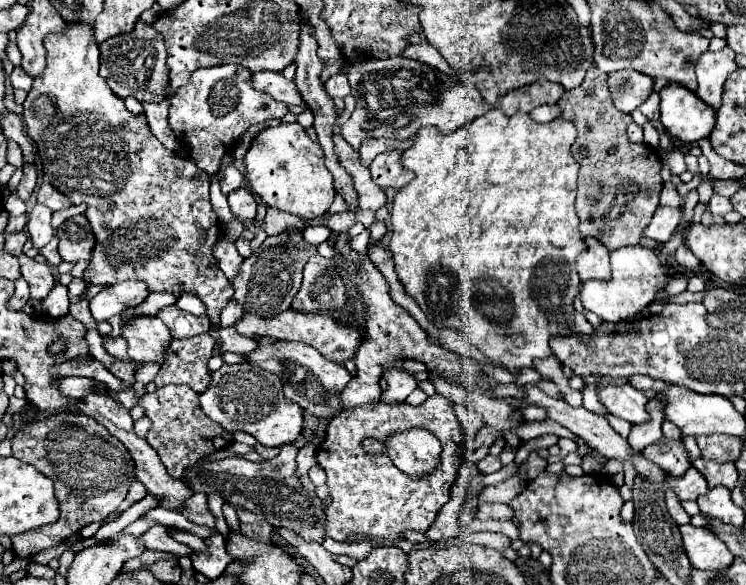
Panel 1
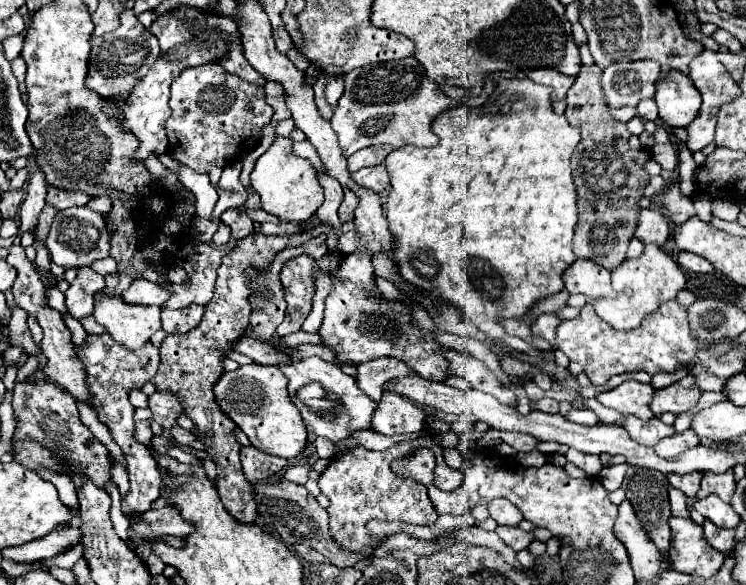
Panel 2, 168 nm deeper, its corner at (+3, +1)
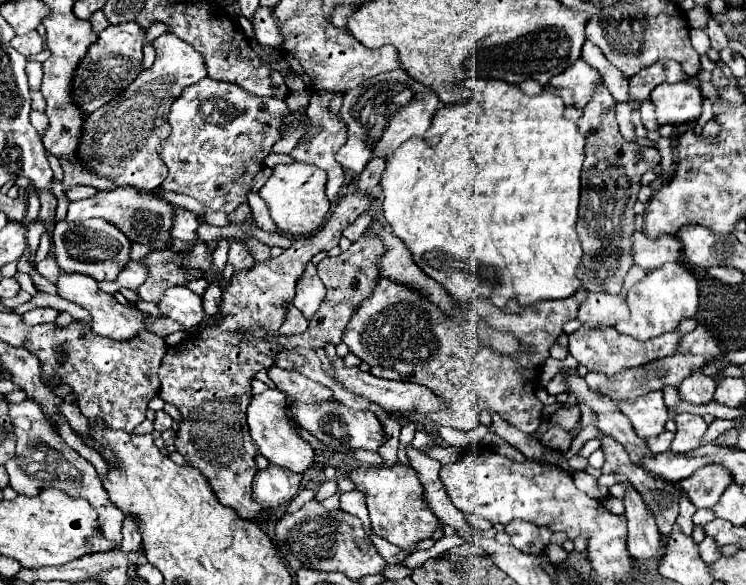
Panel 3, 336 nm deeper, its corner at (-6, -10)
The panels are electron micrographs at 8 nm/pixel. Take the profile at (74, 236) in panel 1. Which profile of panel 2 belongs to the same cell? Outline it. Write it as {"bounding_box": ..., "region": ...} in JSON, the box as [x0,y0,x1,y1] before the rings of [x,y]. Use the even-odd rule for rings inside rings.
{"bounding_box":[46,207,110,267],"region":[[[70,207],[64,211],[58,211],[52,225],[50,225],[50,233],[46,237],[46,247],[50,251],[50,259],[52,263],[60,265],[60,267],[86,267],[92,265],[98,259],[108,257],[110,251],[110,233],[108,233],[108,225],[106,225],[106,217],[98,211],[92,211],[88,207]]]}

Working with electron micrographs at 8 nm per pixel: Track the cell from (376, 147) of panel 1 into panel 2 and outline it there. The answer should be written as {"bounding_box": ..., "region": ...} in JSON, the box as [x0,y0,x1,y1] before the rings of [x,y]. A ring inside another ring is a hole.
{"bounding_box":[348,145,392,173],"region":[[[376,145],[376,147],[368,147],[368,149],[360,149],[354,155],[348,157],[348,169],[350,173],[362,169],[362,167],[374,167],[384,163],[386,155],[392,151],[390,145]]]}

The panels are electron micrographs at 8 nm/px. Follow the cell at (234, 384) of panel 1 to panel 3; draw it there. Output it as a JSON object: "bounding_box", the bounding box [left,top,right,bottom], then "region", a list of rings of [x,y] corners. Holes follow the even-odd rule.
{"bounding_box":[247,390,315,472],"region":[[[265,390],[263,394],[257,394],[251,398],[247,406],[247,424],[253,438],[253,444],[259,448],[259,454],[263,454],[269,462],[275,466],[287,468],[291,472],[305,472],[313,466],[315,450],[309,442],[305,442],[299,436],[299,424],[287,414],[287,394],[281,390]]]}

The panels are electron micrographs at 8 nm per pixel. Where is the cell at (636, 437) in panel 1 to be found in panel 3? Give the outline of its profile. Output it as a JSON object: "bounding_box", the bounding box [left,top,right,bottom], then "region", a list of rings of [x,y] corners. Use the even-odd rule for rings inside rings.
{"bounding_box":[679,372,715,404],"region":[[[695,372],[693,376],[685,378],[679,386],[679,398],[691,404],[709,404],[715,394],[715,380],[707,378],[701,372]]]}

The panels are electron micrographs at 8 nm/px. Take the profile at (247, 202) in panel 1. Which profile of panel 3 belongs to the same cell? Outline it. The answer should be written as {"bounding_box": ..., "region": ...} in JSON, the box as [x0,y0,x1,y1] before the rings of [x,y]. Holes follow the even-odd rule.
{"bounding_box":[229,240,253,270],"region":[[[233,240],[231,248],[229,248],[229,262],[235,266],[235,270],[245,270],[253,266],[253,256],[247,250],[247,244],[241,240]]]}

